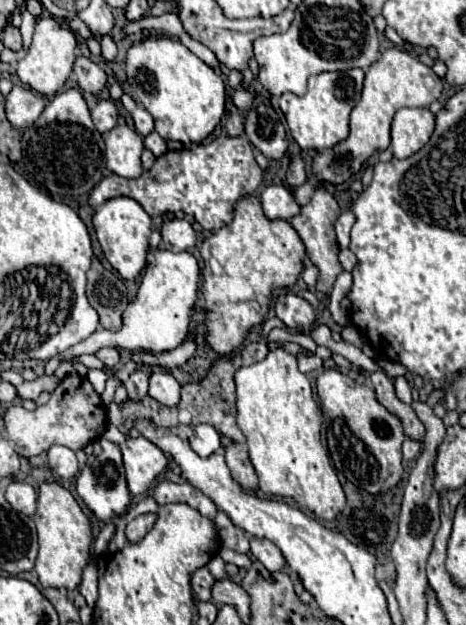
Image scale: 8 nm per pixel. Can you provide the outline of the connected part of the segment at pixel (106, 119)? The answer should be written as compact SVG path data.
M101 100L91 110L91 120L99 134L107 134L117 124L117 106L111 100Z

